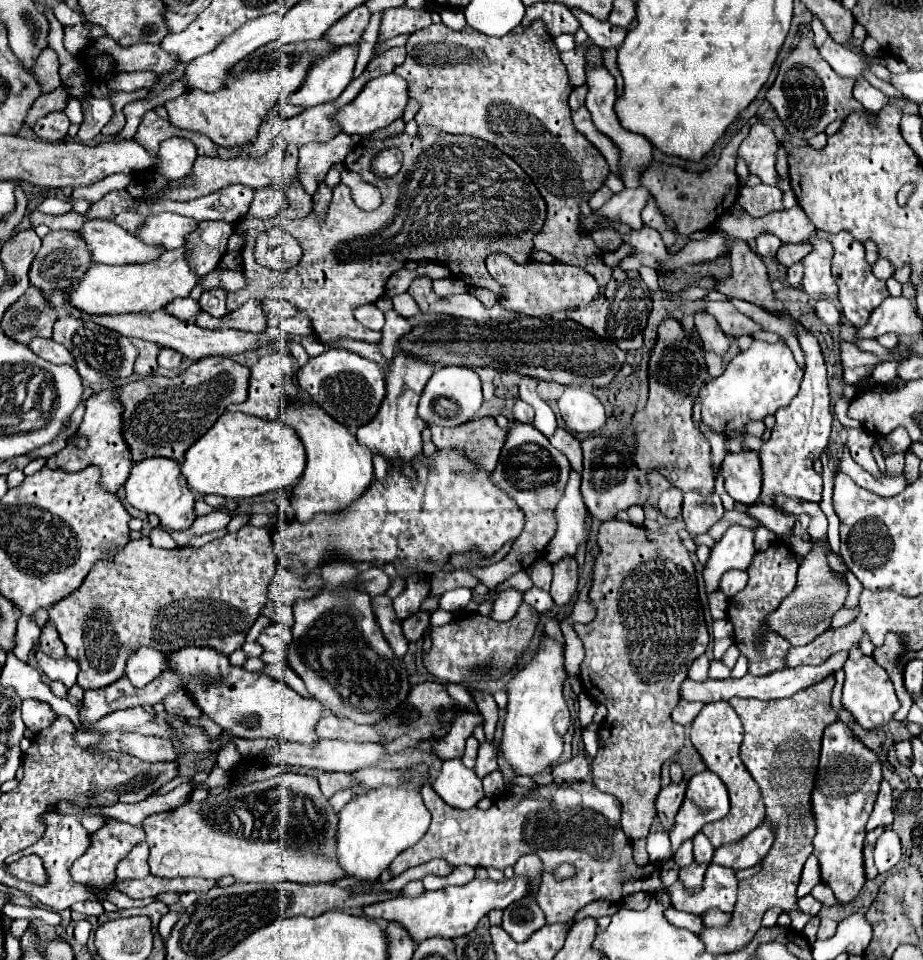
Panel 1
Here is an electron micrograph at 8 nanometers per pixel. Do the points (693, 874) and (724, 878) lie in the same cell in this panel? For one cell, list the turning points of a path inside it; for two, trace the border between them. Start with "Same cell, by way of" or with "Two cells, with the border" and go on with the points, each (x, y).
Two cells, with the border (680, 881), (690, 894), (700, 892), (703, 888), (703, 881), (709, 864)

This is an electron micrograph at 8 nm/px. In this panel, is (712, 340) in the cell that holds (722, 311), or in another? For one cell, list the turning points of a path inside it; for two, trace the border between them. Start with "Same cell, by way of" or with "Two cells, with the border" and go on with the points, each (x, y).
Two cells, with the border (701, 312), (711, 314), (717, 320), (717, 323), (719, 324), (721, 331), (723, 331), (723, 333), (727, 335), (727, 337), (729, 337)

